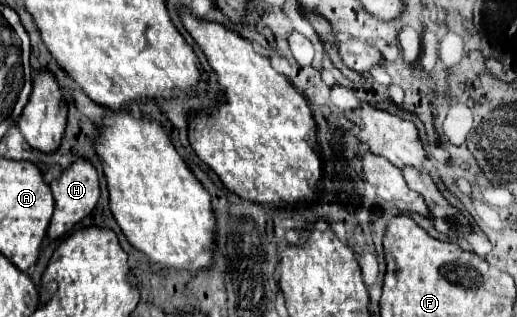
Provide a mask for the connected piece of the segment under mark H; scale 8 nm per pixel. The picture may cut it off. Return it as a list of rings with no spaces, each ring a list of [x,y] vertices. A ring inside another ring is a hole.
[[[78,157],[68,169],[64,169],[64,173],[58,179],[54,179],[50,183],[50,187],[52,187],[54,201],[56,201],[56,211],[54,211],[50,227],[48,227],[48,237],[58,239],[64,233],[68,233],[80,219],[84,219],[86,215],[92,213],[92,209],[96,207],[96,203],[100,199],[100,181],[98,181],[98,173],[96,173],[94,165],[88,159]]]

